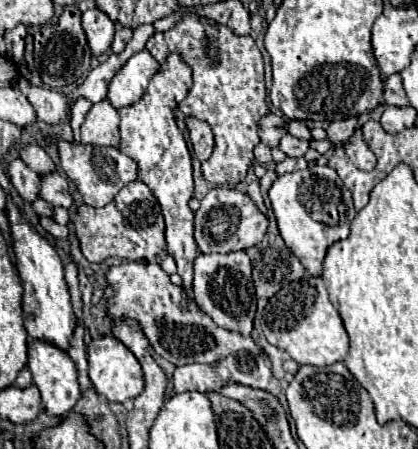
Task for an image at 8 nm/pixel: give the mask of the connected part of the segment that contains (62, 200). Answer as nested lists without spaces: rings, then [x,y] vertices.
[[[59,172],[43,174],[41,178],[41,192],[39,196],[49,202],[51,206],[63,206],[69,208],[73,204],[73,198],[69,194],[69,184]]]

